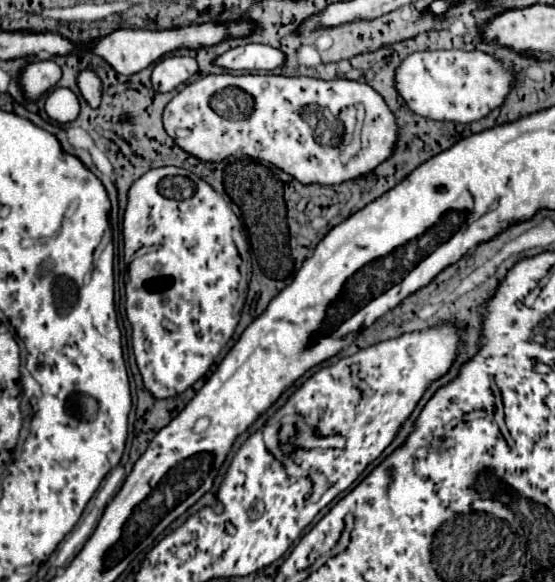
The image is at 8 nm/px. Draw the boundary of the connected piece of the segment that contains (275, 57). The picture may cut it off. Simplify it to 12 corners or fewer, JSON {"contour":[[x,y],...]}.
{"contour":[[245,44],[217,56],[229,70],[275,70],[287,56],[265,44]]}

